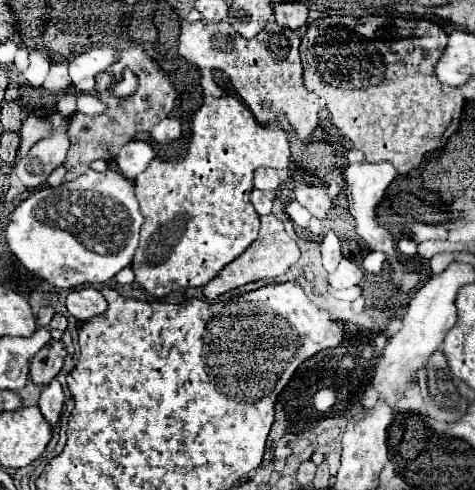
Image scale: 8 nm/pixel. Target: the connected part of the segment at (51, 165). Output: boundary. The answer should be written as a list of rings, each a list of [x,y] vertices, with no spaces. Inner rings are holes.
[[[54,113],[50,117],[50,135],[40,139],[26,157],[16,161],[16,175],[28,189],[38,189],[46,183],[48,175],[62,165],[70,147],[68,117]]]

